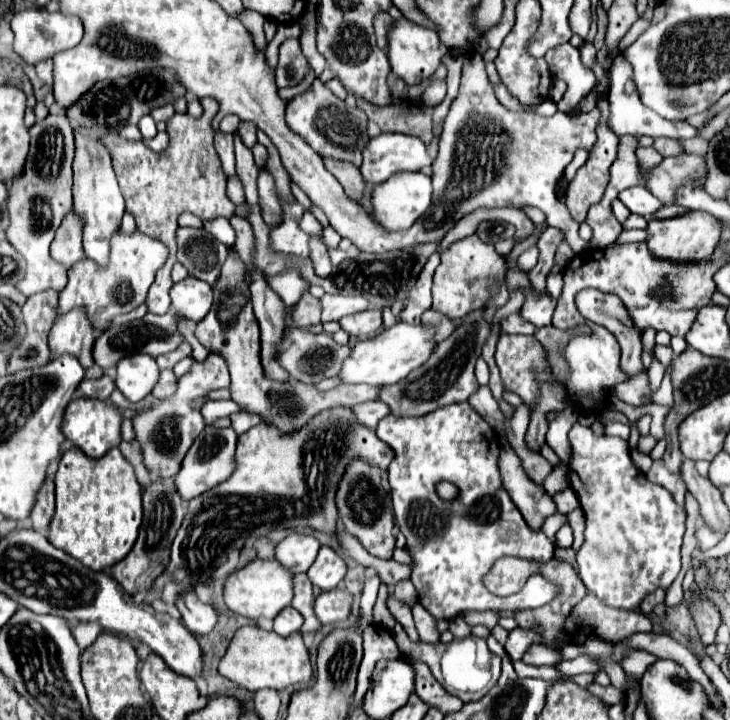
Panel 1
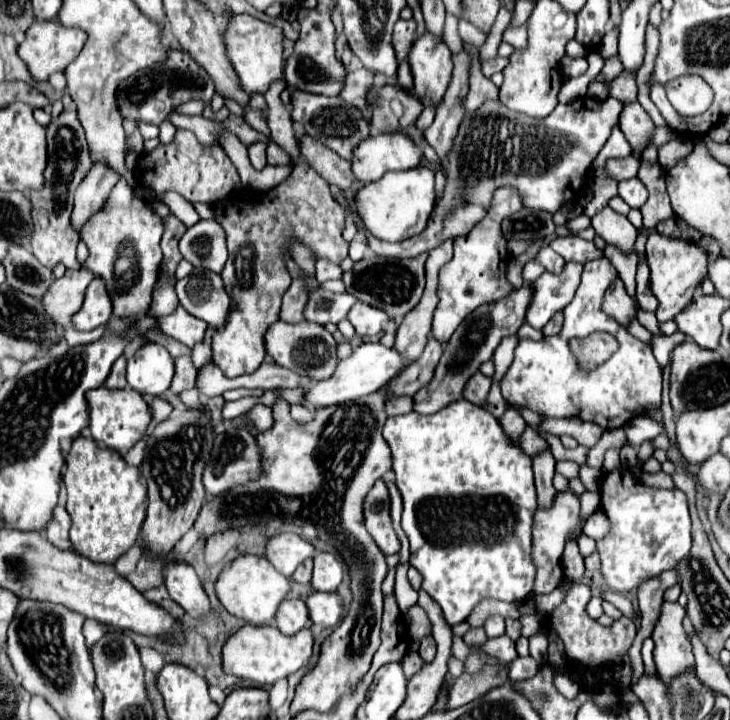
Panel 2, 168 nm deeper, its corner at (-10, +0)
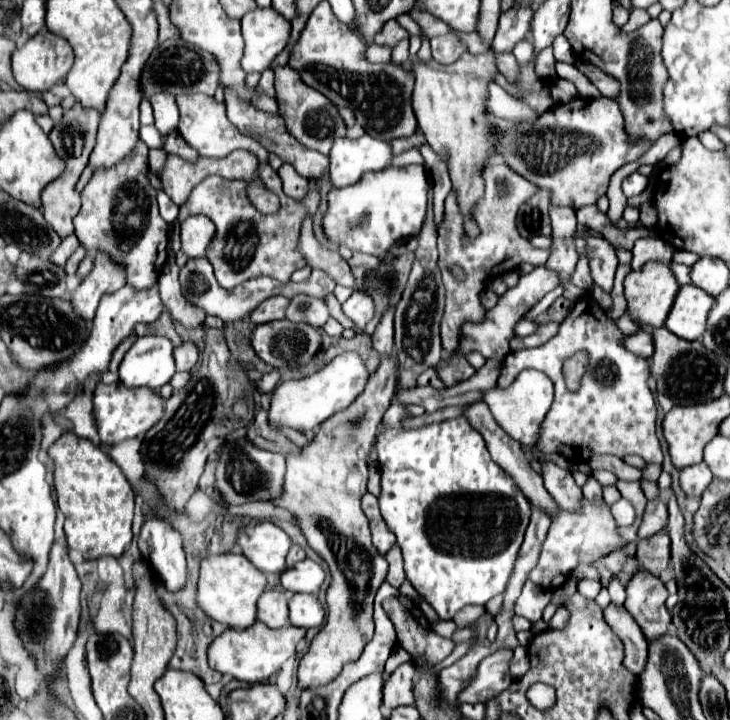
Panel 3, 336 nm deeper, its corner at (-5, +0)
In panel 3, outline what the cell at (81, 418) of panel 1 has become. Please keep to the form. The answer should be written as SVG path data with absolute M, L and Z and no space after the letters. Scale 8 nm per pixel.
M99 383L93 391L93 409L101 443L111 445L129 437L137 437L139 433L147 433L163 417L165 411L163 405L165 401L161 399L161 395L149 387L129 389L121 383L111 383L111 385Z

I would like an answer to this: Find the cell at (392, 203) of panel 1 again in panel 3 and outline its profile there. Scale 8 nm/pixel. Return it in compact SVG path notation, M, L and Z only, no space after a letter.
M407 165L407 167L385 167L381 171L367 171L359 183L353 183L345 189L331 189L327 195L327 213L323 217L323 233L329 243L343 245L353 253L369 253L375 257L383 257L391 245L397 241L417 235L423 225L427 213L427 189L429 179L423 165Z

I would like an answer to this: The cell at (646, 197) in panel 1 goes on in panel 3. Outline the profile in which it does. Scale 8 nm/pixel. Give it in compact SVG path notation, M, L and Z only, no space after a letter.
M635 171L635 173L631 173L629 177L623 179L623 193L625 193L627 197L639 195L645 187L647 187L647 177L641 175L639 171Z

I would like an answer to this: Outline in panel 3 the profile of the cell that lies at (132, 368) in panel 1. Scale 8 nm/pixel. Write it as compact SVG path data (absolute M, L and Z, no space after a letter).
M147 335L139 337L135 345L125 353L121 365L119 365L119 379L127 387L151 387L159 389L161 385L169 383L175 373L175 361L173 361L173 345L167 337L157 337L157 335Z

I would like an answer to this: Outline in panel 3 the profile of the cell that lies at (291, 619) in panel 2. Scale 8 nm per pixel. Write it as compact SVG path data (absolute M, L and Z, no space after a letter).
M277 589L265 591L265 595L261 595L257 601L257 619L271 629L287 625L287 595Z

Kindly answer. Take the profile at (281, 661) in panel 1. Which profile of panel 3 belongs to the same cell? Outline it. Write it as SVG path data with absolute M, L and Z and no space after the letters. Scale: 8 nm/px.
M255 621L247 629L225 629L209 645L207 651L209 667L245 683L263 683L273 673L277 673L279 667L295 653L297 641L301 641L303 637L305 637L305 629L301 627L287 625L281 629L269 629L261 621Z

